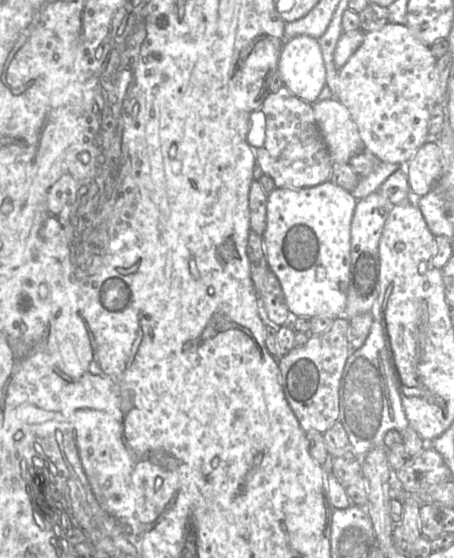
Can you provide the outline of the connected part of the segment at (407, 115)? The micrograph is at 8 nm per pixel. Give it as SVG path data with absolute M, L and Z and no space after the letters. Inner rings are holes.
M388 23L365 34L363 43L339 70L337 100L349 110L365 149L381 162L406 165L428 140L429 122L436 104L437 59L406 24Z

